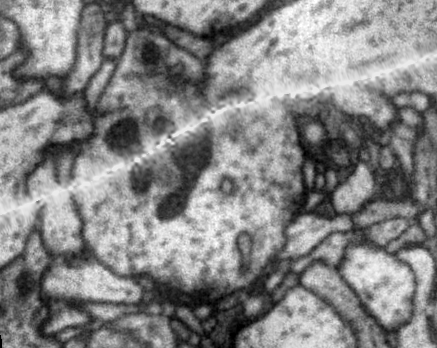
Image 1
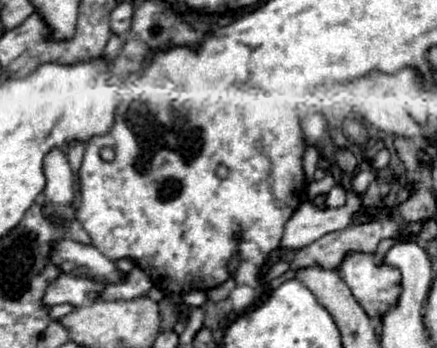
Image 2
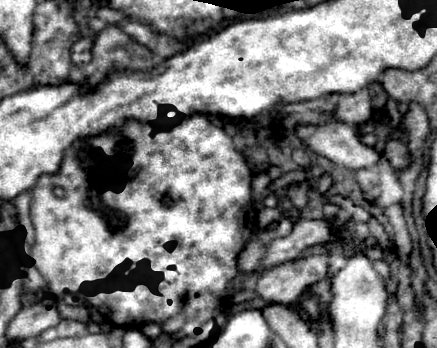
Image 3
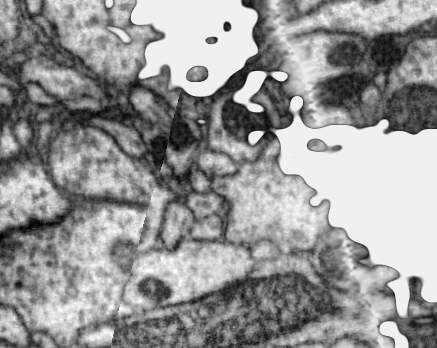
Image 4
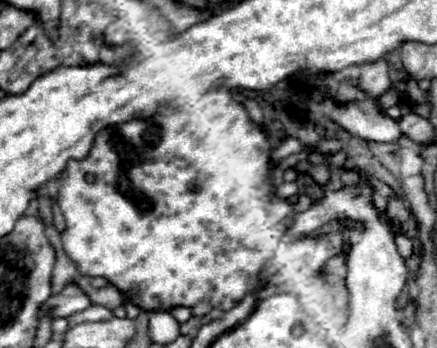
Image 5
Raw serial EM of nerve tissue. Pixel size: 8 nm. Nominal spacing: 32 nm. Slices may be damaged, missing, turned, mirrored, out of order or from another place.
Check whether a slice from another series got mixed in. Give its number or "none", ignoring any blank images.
4

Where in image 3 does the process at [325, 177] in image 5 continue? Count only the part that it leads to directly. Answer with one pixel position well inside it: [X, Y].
[298, 194]

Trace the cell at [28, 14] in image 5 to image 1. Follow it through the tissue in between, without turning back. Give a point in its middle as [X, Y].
[3, 38]

